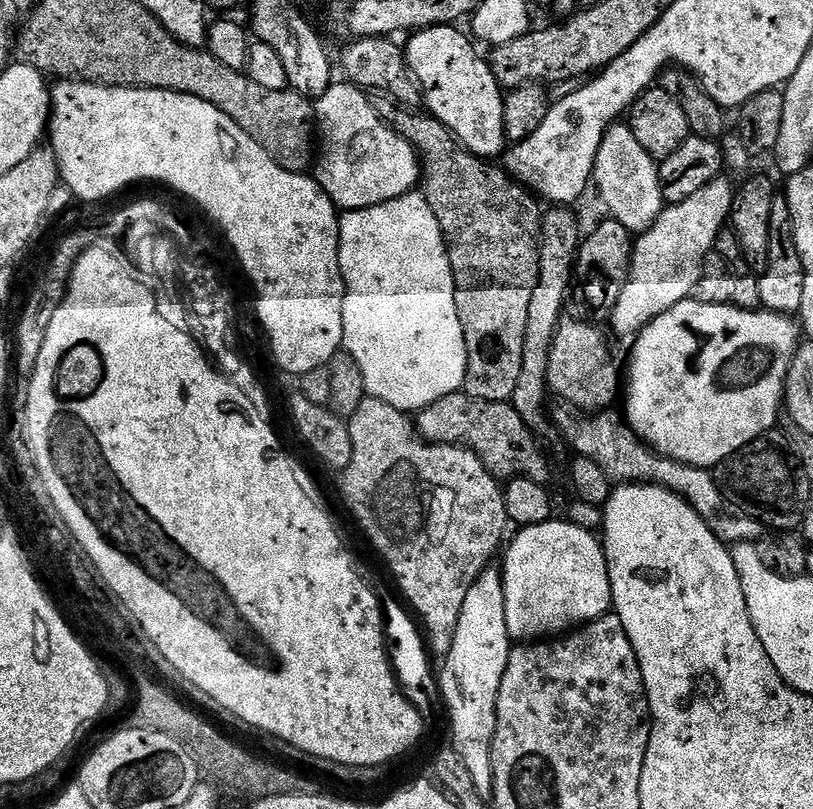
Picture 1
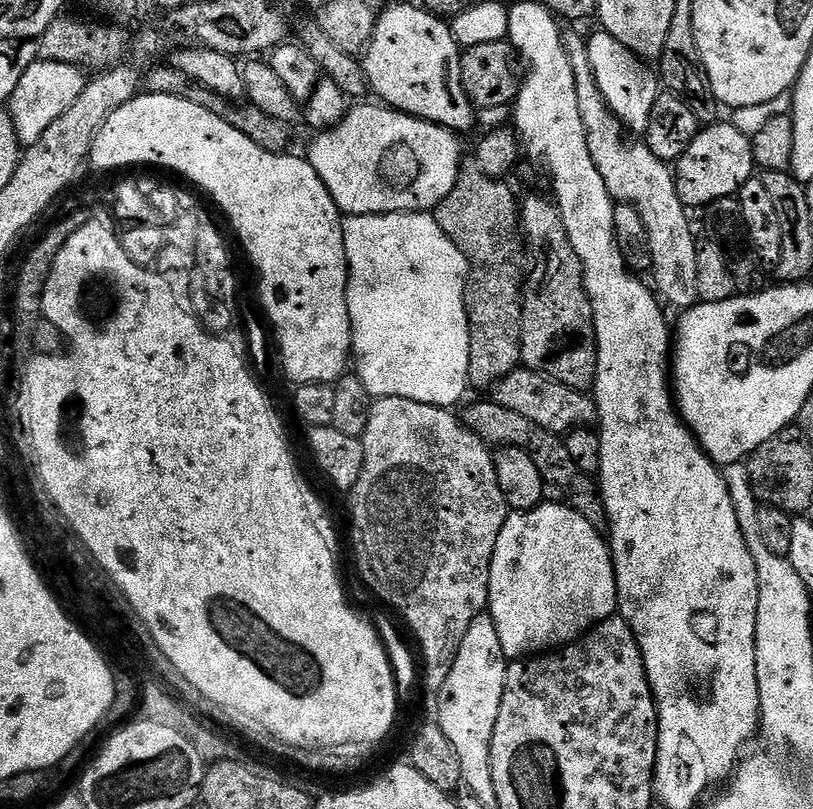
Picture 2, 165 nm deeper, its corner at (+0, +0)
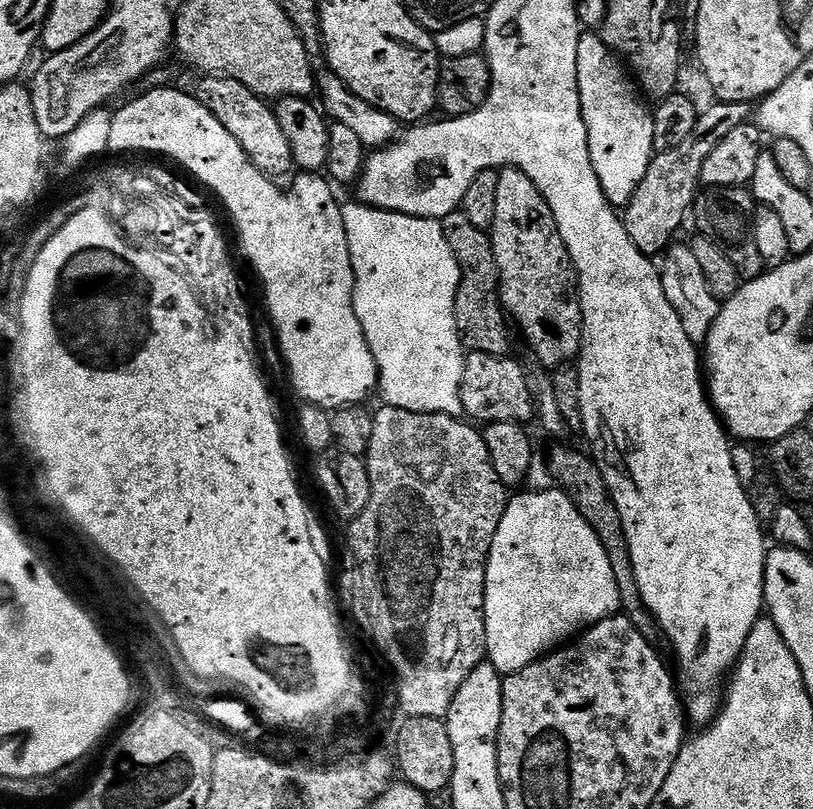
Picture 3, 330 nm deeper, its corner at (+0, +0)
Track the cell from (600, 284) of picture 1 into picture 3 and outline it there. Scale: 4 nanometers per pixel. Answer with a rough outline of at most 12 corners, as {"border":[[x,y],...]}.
{"border":[[717,102],[656,152],[628,207],[642,254],[667,253],[701,191],[702,165],[748,104]]}

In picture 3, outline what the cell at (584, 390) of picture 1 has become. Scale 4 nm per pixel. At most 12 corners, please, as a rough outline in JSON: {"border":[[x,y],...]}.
{"border":[[505,167],[500,303],[547,370],[584,347],[576,267],[546,198]]}

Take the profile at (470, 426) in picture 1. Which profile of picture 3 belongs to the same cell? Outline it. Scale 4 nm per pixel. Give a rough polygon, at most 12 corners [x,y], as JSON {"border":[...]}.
{"border":[[572,448],[546,453],[555,487],[600,536],[623,615],[650,641],[622,518],[602,470]]}

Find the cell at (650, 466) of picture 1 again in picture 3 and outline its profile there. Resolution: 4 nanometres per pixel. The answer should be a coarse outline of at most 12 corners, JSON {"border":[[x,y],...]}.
{"border":[[467,353],[465,417],[487,426],[536,416],[530,376],[508,356]]}

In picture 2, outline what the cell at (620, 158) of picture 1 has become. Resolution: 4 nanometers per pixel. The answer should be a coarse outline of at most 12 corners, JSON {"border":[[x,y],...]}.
{"border":[[569,31],[590,158],[613,201],[646,226],[665,305],[700,300],[698,239],[673,169],[631,144]]}

